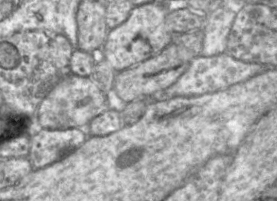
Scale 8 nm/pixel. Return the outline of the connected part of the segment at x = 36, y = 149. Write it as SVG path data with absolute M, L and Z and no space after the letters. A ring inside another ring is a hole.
M79 128L42 129L30 137L28 158L34 169L44 168L64 158L86 140L87 136Z

